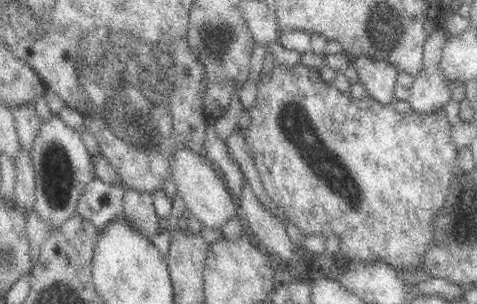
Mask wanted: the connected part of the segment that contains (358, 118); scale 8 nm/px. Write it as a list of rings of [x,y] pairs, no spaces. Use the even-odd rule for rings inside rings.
[[[304,62],[296,65],[293,69],[275,66],[271,77],[263,80],[262,83],[258,83],[256,100],[250,114],[252,118],[249,130],[243,132],[248,152],[250,155],[254,155],[258,177],[263,184],[265,194],[282,213],[284,219],[289,220],[289,223],[299,229],[303,235],[325,235],[327,238],[330,236],[340,237],[341,250],[338,257],[344,259],[354,257],[364,262],[382,261],[404,272],[411,282],[419,279],[419,275],[415,272],[419,265],[419,257],[425,253],[429,243],[433,241],[433,219],[441,211],[441,207],[445,205],[445,197],[449,193],[451,179],[460,173],[457,166],[459,149],[451,140],[452,126],[446,120],[444,107],[425,115],[419,115],[411,108],[400,114],[393,104],[382,104],[371,97],[357,99],[350,93],[343,94],[335,90],[333,84],[319,81],[315,68]]]

